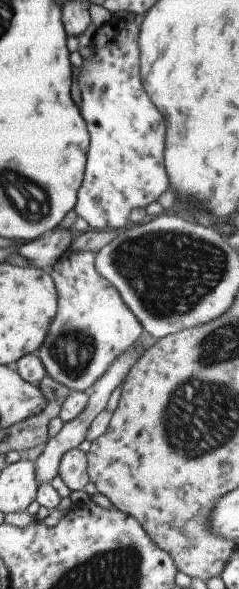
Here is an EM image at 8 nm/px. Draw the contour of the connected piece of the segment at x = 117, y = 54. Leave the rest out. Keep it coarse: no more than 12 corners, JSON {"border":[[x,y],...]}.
{"border":[[113,16],[79,71],[91,144],[74,207],[125,229],[170,188],[140,27]]}

